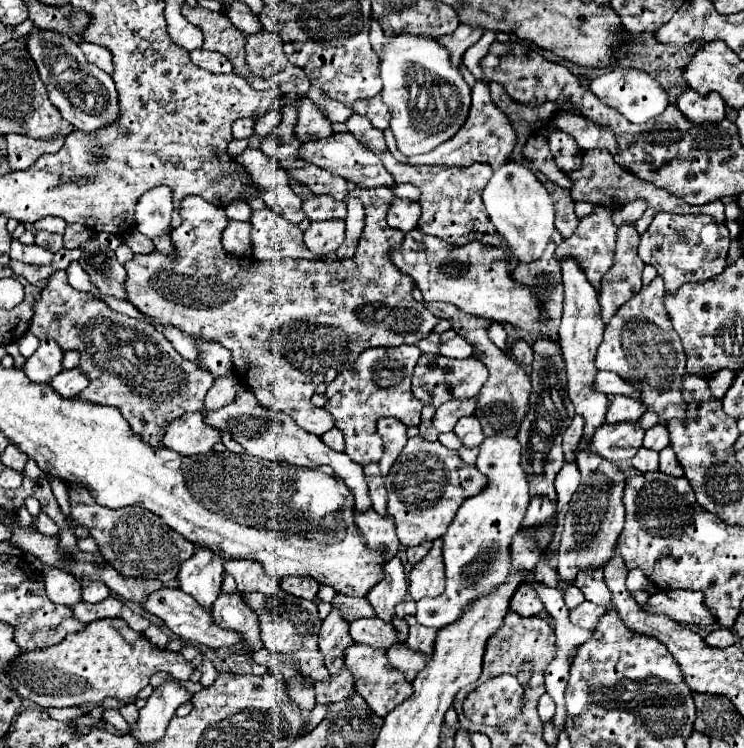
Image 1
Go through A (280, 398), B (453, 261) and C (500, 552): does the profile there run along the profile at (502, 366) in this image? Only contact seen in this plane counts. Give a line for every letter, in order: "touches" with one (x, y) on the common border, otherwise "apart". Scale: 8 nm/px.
A: touches (431, 311)
B: touches (460, 309)
C: touches (501, 434)

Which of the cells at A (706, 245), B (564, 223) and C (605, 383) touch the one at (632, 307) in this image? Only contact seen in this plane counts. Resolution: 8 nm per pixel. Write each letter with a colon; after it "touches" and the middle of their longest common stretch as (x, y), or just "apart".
A: touches (663, 283)
B: apart
C: touches (624, 379)

